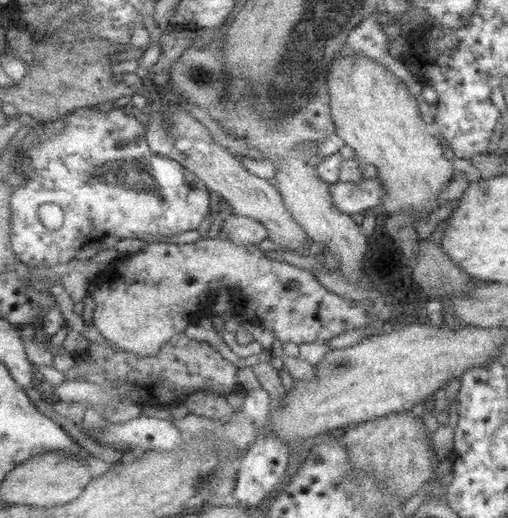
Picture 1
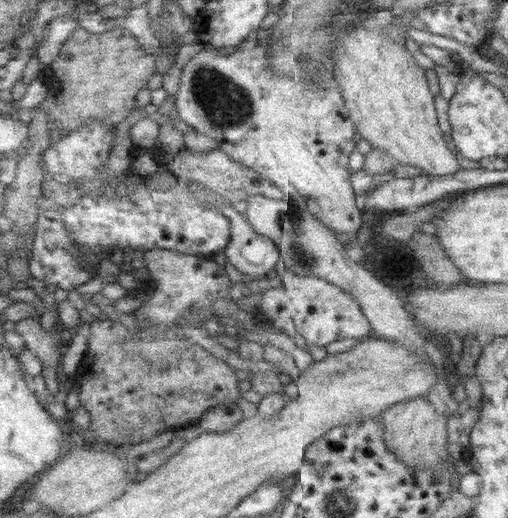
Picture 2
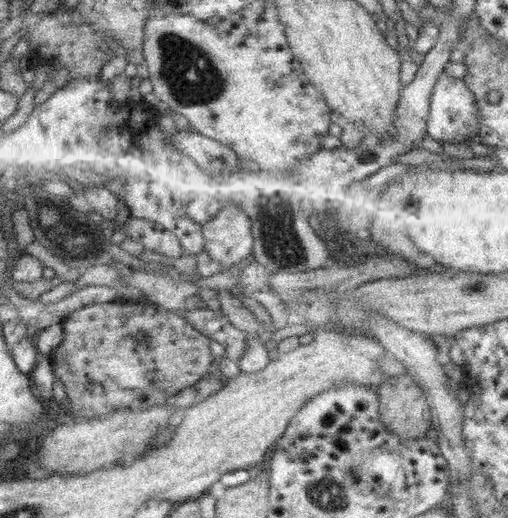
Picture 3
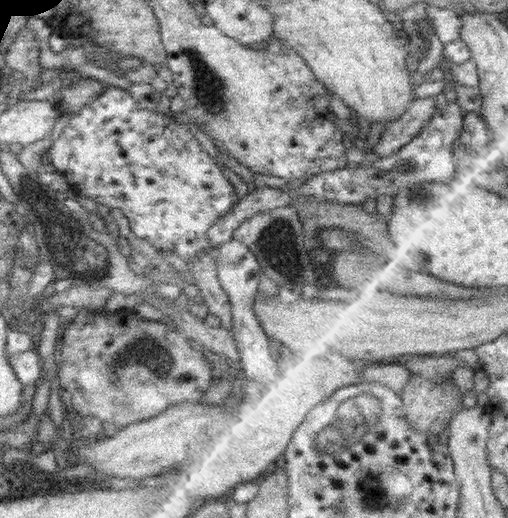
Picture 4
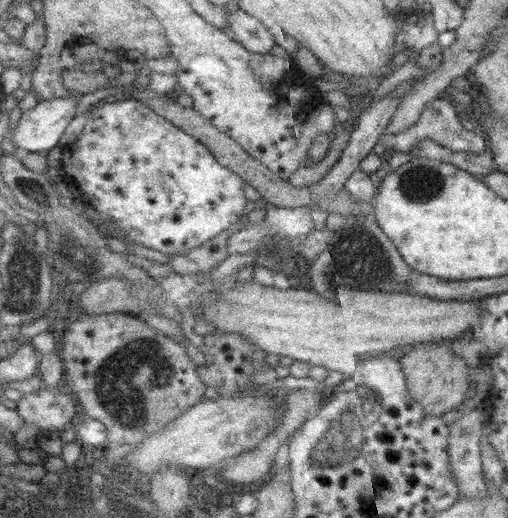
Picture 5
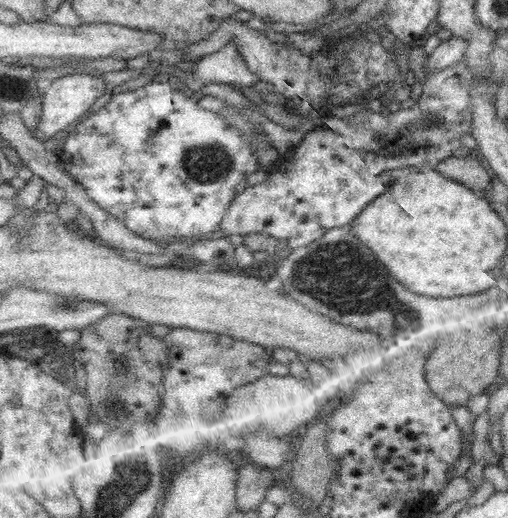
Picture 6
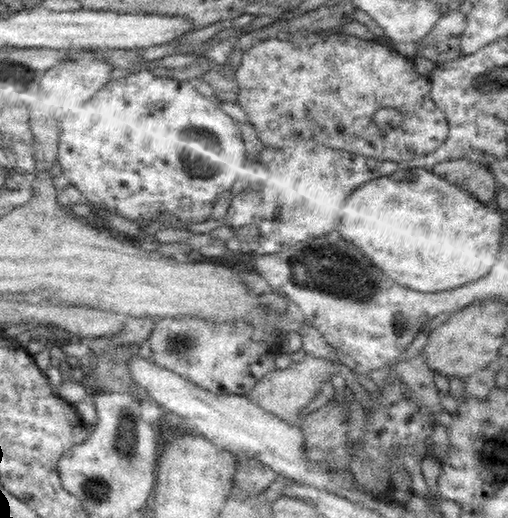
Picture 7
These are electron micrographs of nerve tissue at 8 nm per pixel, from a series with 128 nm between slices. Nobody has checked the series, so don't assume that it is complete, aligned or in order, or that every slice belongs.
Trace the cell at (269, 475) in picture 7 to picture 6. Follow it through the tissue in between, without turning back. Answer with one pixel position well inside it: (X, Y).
(254, 483)

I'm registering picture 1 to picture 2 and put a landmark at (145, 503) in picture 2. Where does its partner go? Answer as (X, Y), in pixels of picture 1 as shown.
(128, 484)

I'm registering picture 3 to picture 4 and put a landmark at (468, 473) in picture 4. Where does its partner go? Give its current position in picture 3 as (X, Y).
(453, 457)

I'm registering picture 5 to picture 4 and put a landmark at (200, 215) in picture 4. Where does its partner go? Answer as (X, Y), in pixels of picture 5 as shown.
(205, 221)

